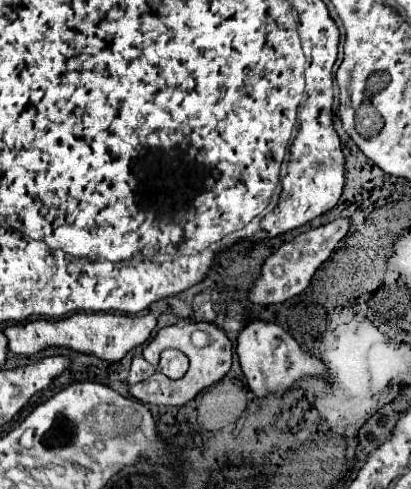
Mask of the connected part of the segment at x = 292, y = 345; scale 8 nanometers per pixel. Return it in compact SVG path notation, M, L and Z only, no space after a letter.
M253 320L243 328L243 332L237 338L237 354L239 354L241 368L247 376L249 388L257 396L267 396L271 392L283 394L297 380L301 380L305 376L323 376L323 374L327 374L327 368L323 366L323 362L305 354L299 348L297 340L289 332L285 332L277 324L269 324L269 322L261 322L261 320Z

